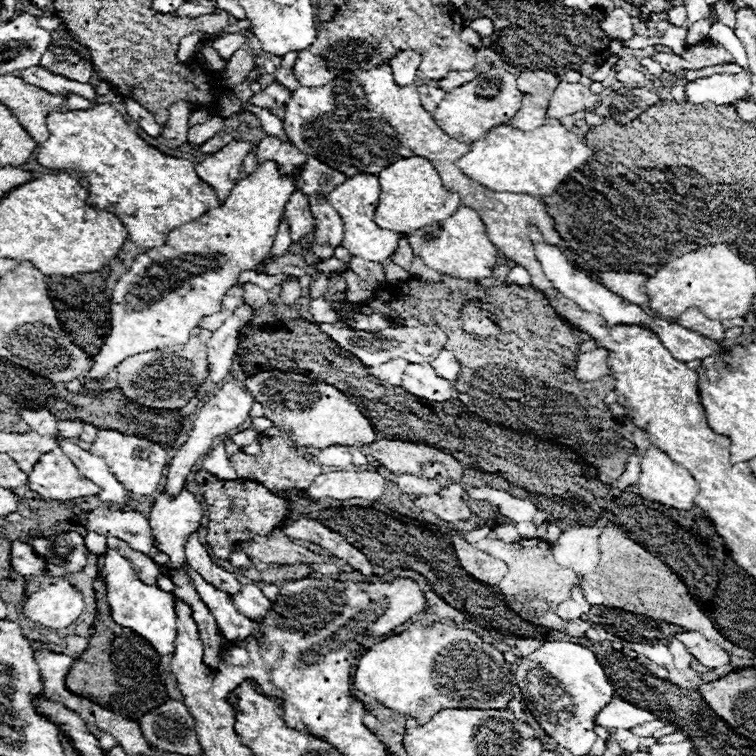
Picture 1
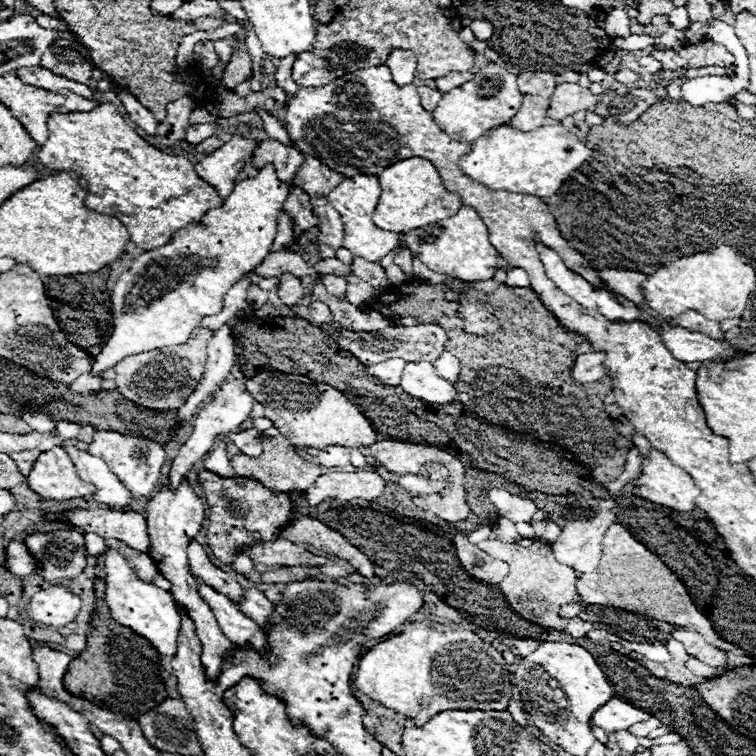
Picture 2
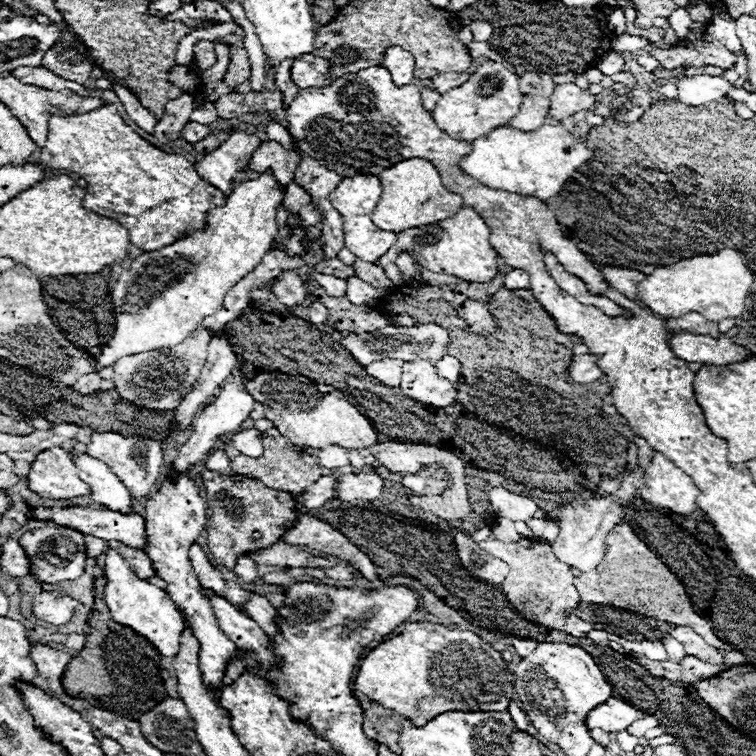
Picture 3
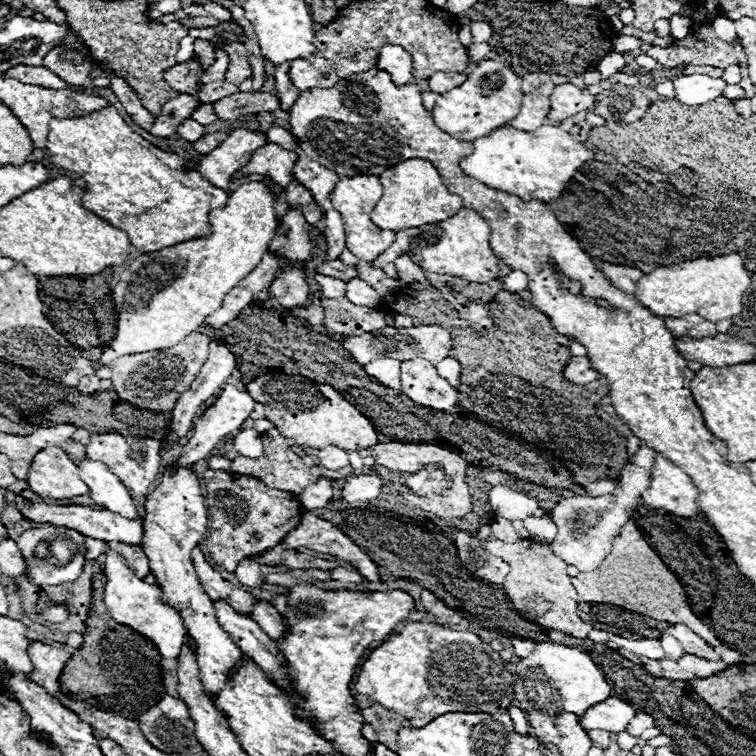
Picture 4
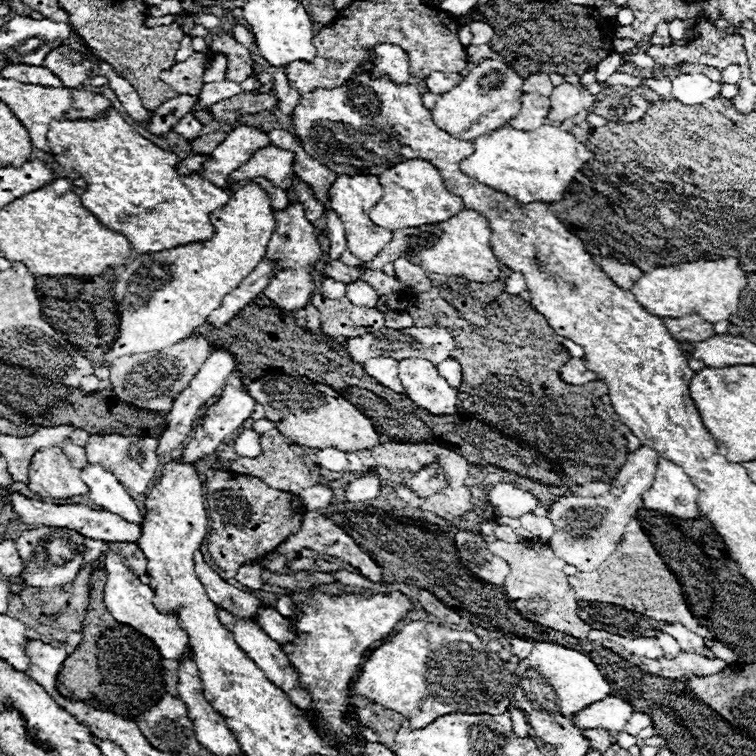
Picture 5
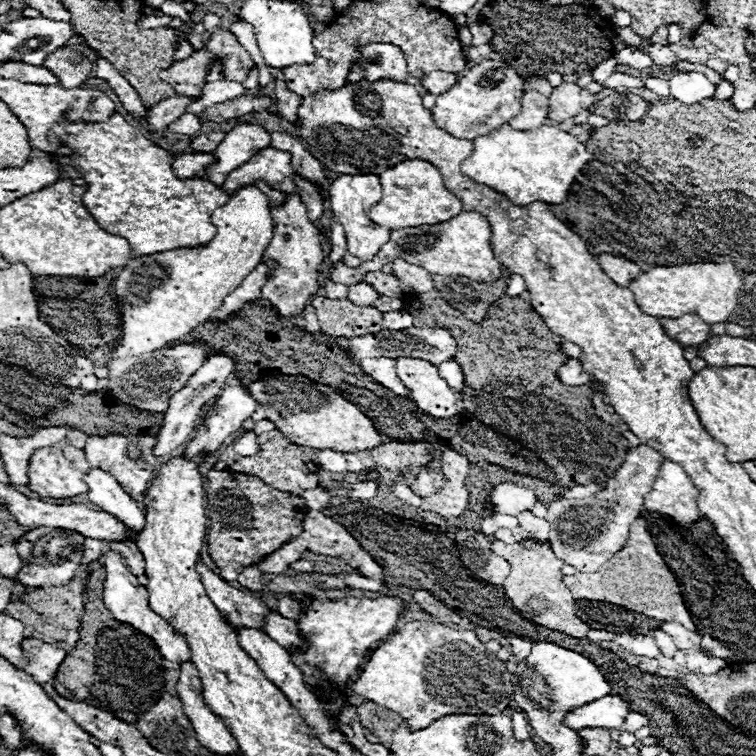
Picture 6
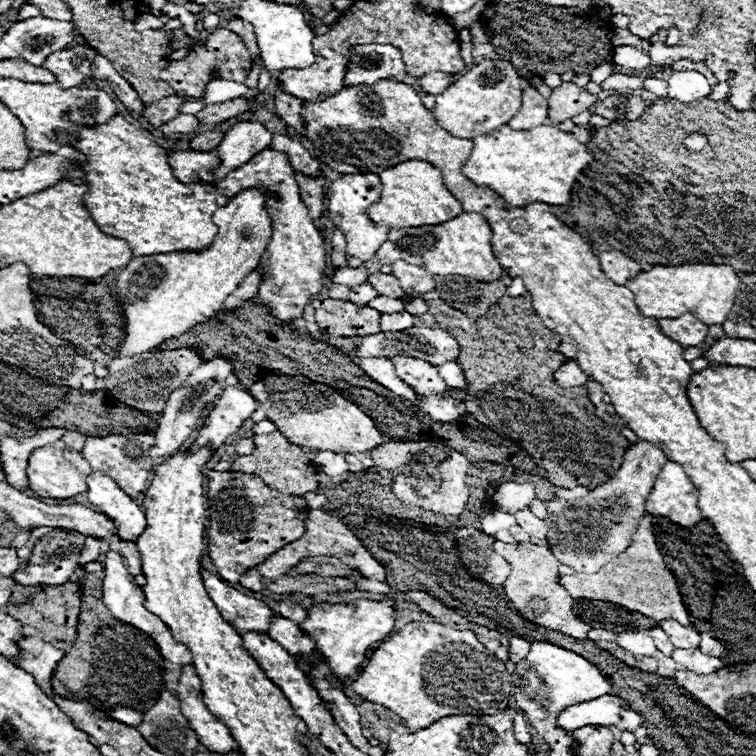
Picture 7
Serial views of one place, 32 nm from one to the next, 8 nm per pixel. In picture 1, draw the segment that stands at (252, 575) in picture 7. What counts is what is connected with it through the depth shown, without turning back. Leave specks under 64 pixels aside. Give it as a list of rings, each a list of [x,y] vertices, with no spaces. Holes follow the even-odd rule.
[[[234,548],[232,556],[230,556],[230,562],[232,562],[232,566],[238,568],[238,570],[246,570],[246,568],[252,566],[252,560],[250,560],[240,548]]]

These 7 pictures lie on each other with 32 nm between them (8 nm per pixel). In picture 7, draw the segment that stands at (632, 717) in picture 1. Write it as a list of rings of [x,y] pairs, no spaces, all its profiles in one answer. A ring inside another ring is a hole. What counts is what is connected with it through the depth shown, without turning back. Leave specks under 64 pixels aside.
[[[600,696],[596,700],[588,700],[582,704],[574,704],[564,708],[558,718],[556,726],[564,730],[582,728],[582,724],[606,724],[606,726],[618,726],[620,722],[620,706],[626,704],[618,696]]]

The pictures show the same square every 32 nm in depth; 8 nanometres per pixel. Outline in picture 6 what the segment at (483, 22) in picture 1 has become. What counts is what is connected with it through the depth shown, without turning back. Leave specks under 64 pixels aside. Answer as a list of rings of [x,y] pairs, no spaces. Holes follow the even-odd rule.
[[[474,22],[470,24],[470,32],[472,32],[472,44],[488,44],[492,38],[492,28],[482,24],[482,22]]]

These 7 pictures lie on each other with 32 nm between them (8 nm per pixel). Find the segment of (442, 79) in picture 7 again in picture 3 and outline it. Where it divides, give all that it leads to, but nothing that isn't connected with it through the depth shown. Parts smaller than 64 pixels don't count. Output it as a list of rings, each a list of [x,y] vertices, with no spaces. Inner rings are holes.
[[[448,72],[448,74],[438,74],[432,78],[432,90],[444,94],[448,92],[450,88],[456,88],[458,84],[464,84],[468,80],[468,72]]]

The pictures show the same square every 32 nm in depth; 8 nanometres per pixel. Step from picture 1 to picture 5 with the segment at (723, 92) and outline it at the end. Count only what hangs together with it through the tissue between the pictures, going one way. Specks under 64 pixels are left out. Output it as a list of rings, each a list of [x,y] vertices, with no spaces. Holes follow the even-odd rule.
[[[700,72],[694,74],[678,74],[672,78],[672,96],[682,104],[702,104],[710,98],[718,96],[722,82],[712,82]]]

